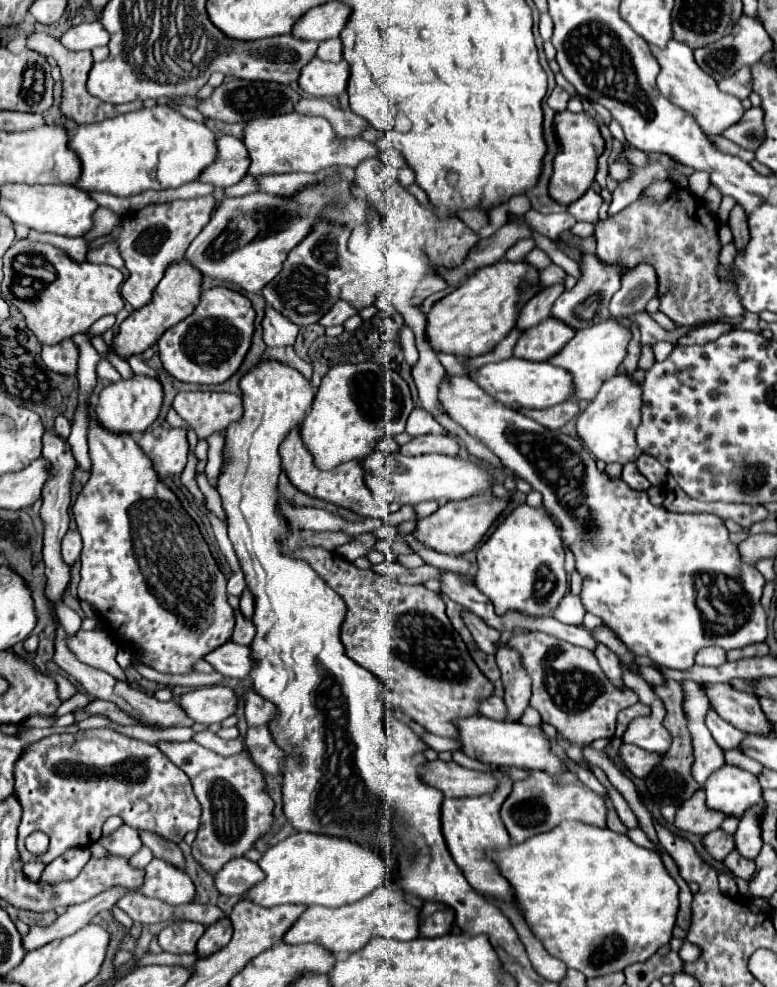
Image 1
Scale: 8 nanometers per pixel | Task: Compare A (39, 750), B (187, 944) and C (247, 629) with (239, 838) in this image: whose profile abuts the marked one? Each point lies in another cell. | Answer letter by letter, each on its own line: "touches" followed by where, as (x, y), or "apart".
A: touches (189, 780)
B: apart
C: apart

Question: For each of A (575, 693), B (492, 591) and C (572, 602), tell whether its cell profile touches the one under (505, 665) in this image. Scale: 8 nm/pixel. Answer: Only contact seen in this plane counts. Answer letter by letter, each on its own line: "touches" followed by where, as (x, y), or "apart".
A: touches (523, 668)
B: apart
C: apart

